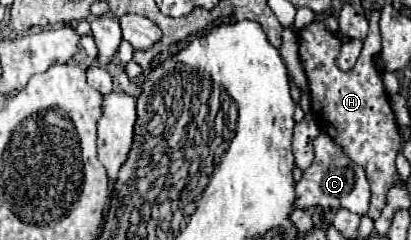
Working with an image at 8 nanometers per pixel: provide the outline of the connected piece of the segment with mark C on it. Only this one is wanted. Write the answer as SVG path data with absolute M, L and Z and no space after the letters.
M320 133L314 139L314 153L314 163L302 173L302 179L296 185L298 209L324 205L330 209L348 209L352 213L364 215L370 201L370 185L364 177L364 169L358 167L350 157L346 157L344 151L326 133Z

